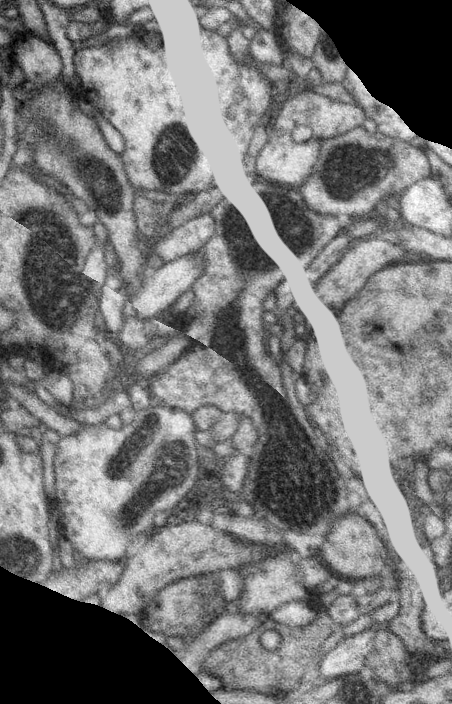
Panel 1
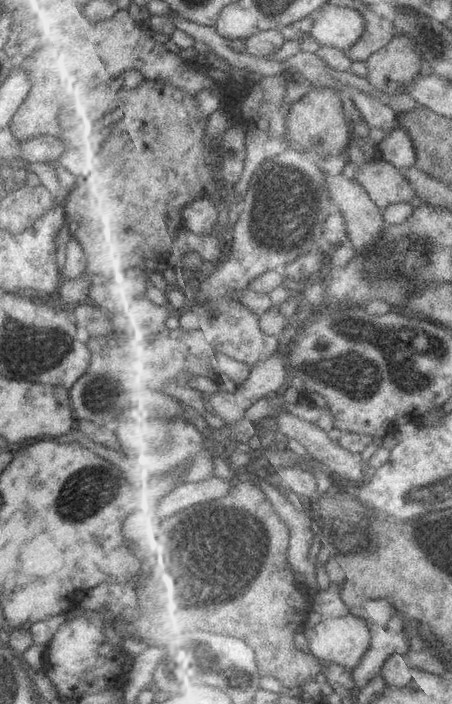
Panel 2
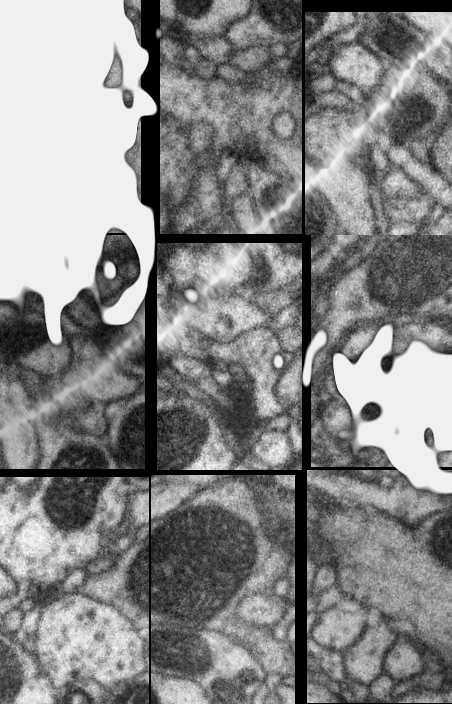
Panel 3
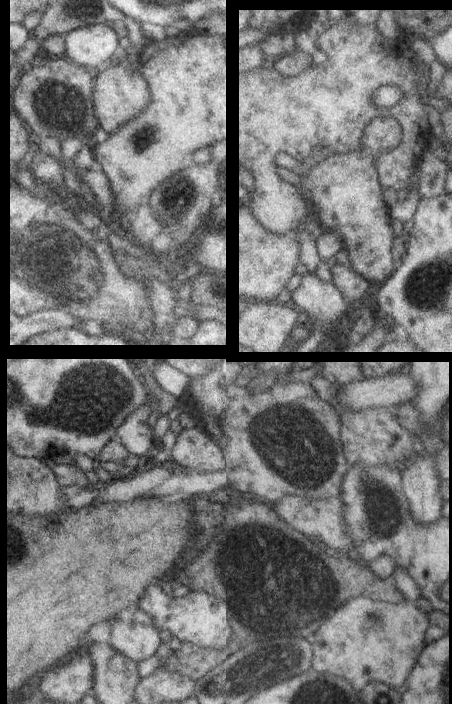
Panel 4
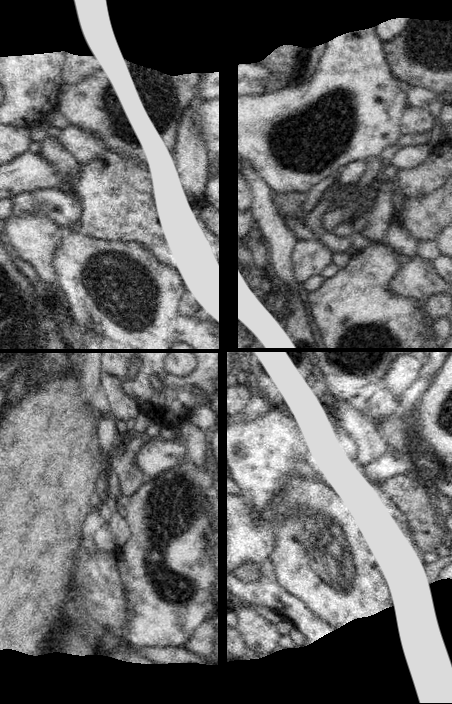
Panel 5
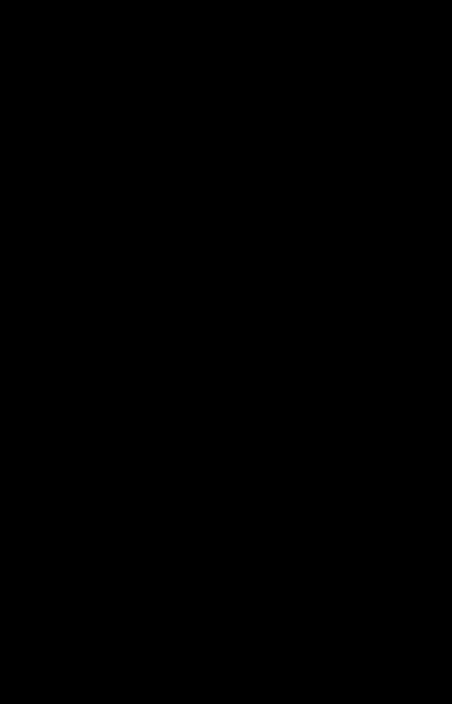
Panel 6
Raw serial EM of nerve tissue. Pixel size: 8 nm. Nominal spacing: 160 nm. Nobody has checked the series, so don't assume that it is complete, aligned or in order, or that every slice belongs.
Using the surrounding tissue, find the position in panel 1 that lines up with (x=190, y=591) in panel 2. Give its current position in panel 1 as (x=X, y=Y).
(x=16, y=202)

